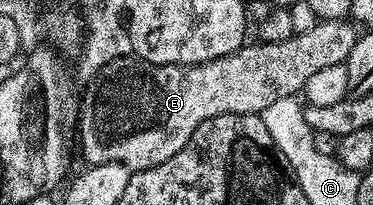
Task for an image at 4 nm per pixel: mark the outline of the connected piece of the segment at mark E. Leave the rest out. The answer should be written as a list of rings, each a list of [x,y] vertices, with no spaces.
[[[347,19],[322,20],[312,29],[286,38],[286,42],[249,43],[234,54],[201,64],[151,64],[149,60],[138,60],[134,56],[120,56],[106,62],[106,66],[99,68],[96,75],[87,81],[88,89],[80,100],[80,152],[84,155],[83,163],[91,166],[118,162],[132,172],[158,166],[174,158],[174,154],[190,142],[190,134],[194,134],[202,122],[222,114],[262,114],[270,102],[303,93],[306,82],[316,71],[347,61],[350,50],[354,50],[357,35],[357,25]]]

